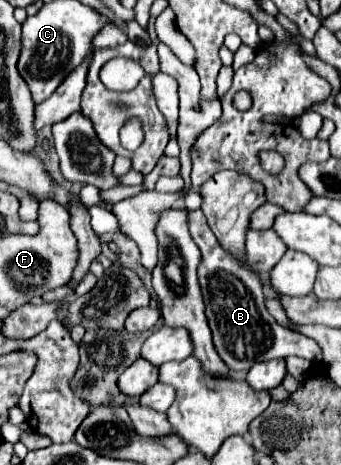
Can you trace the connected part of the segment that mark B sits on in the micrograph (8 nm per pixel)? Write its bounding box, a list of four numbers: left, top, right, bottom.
[189,209,321,373]

